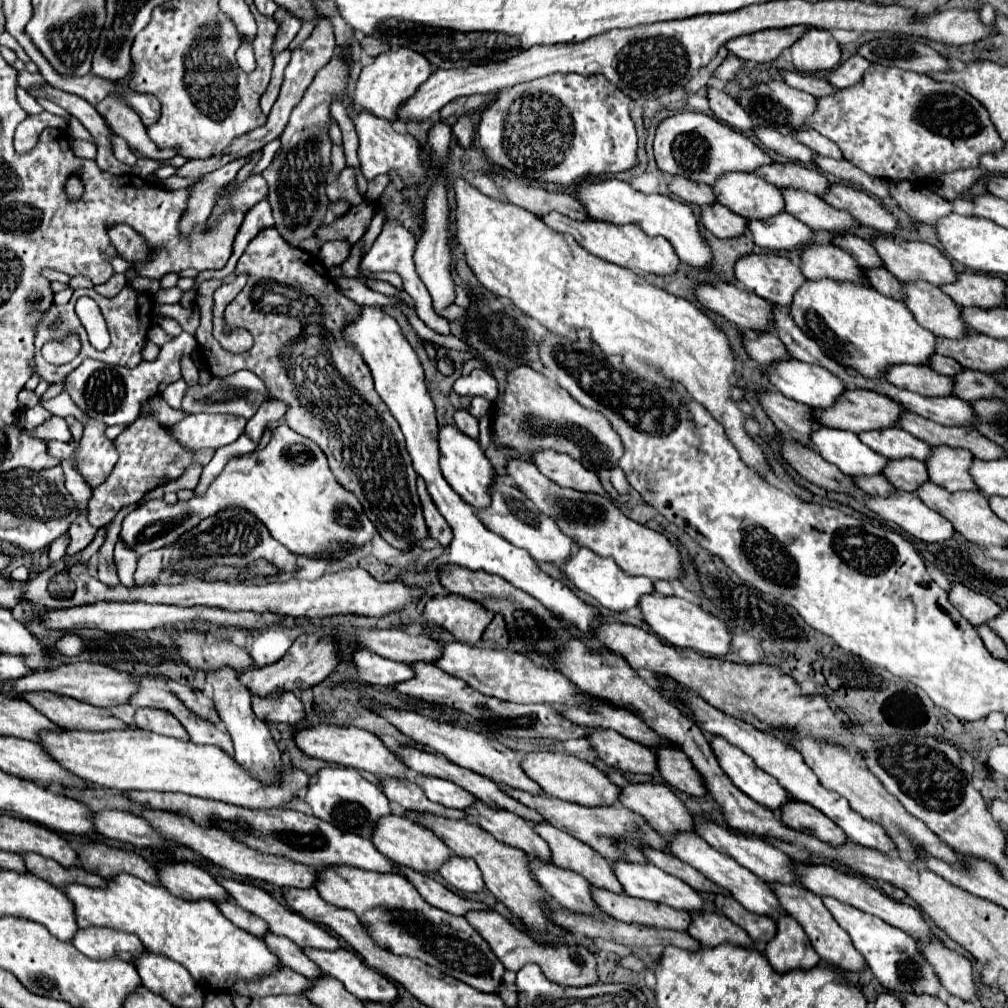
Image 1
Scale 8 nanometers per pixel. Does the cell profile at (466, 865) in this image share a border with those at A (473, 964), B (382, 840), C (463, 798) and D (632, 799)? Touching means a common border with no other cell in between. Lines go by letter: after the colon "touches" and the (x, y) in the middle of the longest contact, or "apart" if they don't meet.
A: apart
B: touches (441, 864)
C: apart
D: apart

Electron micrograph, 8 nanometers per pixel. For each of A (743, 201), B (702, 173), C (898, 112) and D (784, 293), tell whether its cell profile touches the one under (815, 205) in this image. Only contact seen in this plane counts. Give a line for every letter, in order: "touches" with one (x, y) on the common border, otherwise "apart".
A: touches (783, 199)
B: apart
C: apart
D: apart

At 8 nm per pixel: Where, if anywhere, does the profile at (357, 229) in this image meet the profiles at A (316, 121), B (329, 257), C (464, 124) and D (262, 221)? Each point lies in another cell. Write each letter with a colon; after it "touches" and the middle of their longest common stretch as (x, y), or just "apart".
A: touches (315, 230)
B: touches (338, 240)
C: apart
D: apart

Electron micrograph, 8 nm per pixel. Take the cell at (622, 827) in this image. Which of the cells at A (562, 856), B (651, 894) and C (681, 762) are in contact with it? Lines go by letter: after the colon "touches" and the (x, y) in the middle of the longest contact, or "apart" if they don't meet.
A: touches (579, 840)
B: touches (629, 861)
C: apart

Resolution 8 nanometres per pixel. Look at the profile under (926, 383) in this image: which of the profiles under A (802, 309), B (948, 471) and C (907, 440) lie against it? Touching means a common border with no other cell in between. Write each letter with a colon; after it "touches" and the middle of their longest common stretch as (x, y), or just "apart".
A: touches (902, 363)
B: apart
C: apart

